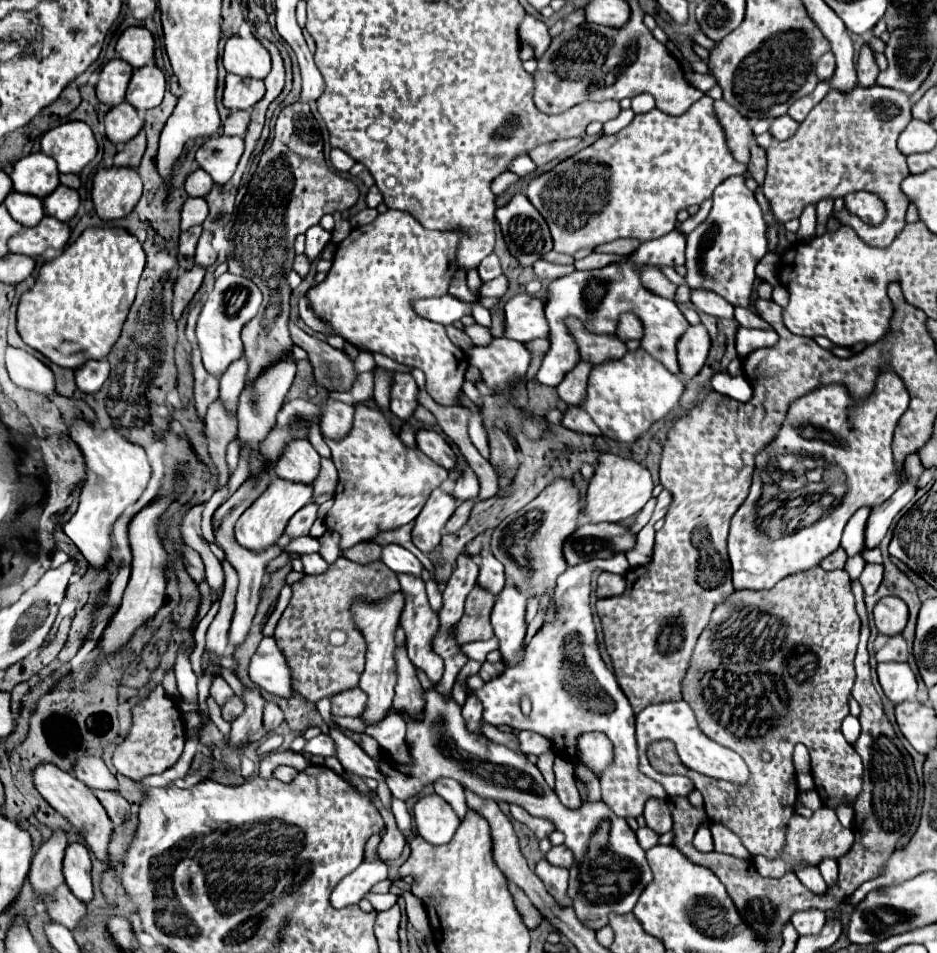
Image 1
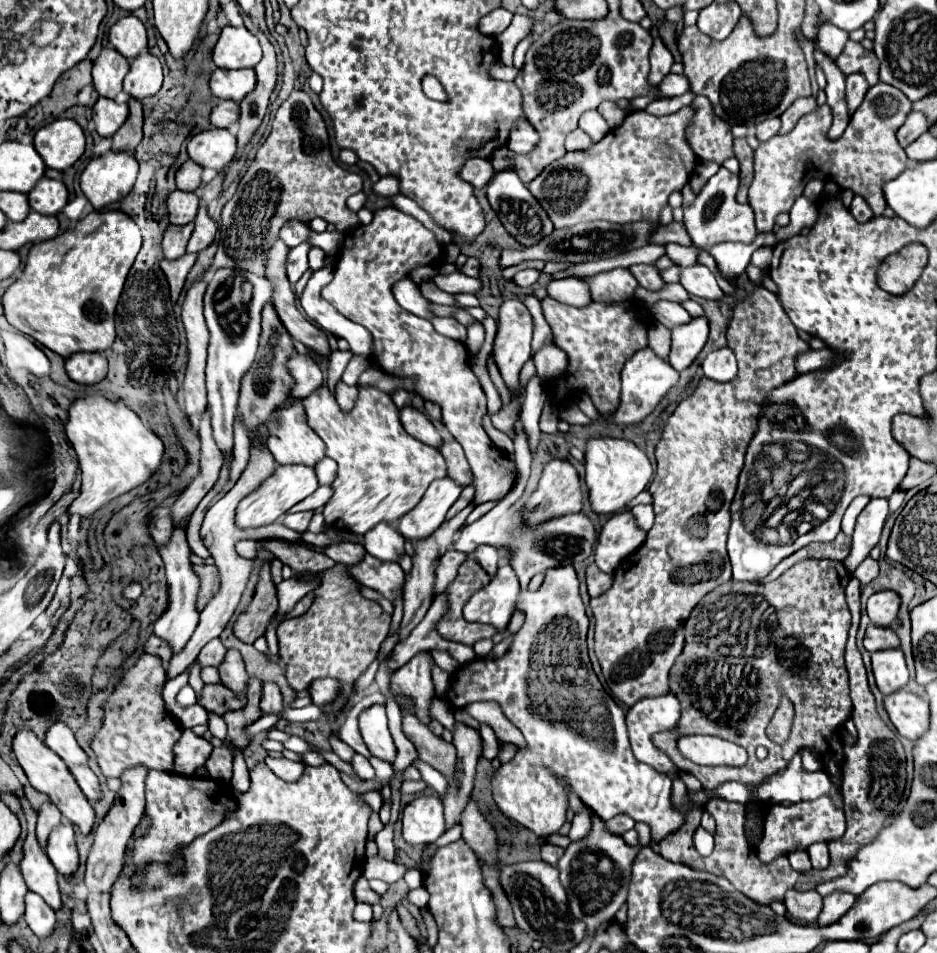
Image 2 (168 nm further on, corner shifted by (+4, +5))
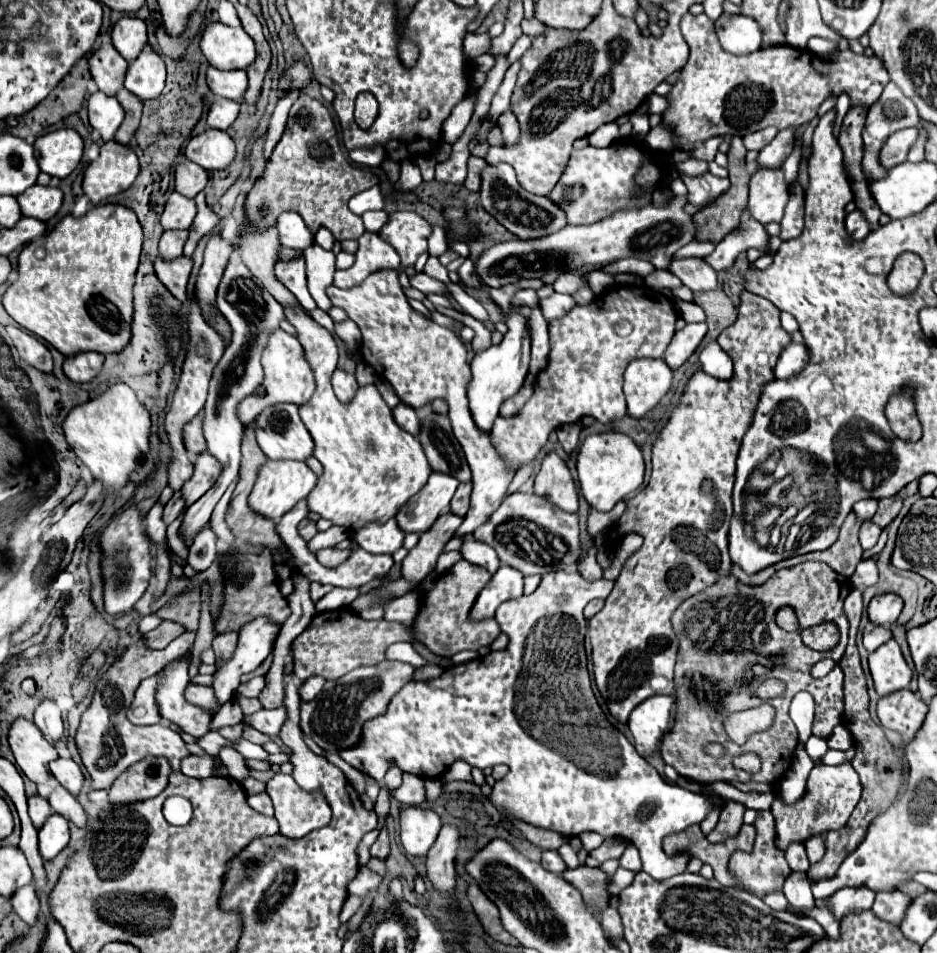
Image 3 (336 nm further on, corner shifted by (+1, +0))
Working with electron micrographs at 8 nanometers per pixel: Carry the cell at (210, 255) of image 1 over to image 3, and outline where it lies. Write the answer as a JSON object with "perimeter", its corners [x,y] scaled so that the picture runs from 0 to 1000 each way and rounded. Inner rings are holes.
{"perimeter":[[[216,200],[209,205],[209,215],[211,215],[211,226],[209,226],[209,230],[207,230],[205,238],[203,238],[203,249],[201,249],[199,257],[196,257],[196,268],[199,268],[199,270],[205,270],[211,253],[213,253],[218,247],[226,244],[228,238],[235,234],[235,228],[233,228],[228,221],[224,221],[224,217],[220,215]]]}

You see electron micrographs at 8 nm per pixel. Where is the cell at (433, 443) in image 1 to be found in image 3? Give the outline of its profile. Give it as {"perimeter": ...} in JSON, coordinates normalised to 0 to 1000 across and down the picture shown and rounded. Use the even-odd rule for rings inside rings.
{"perimeter":[[[427,423],[418,433],[420,433],[420,442],[423,442],[431,452],[435,452],[438,456],[446,459],[448,440],[446,440],[446,435],[444,435],[444,431],[442,431],[440,427],[435,427],[435,425]]]}

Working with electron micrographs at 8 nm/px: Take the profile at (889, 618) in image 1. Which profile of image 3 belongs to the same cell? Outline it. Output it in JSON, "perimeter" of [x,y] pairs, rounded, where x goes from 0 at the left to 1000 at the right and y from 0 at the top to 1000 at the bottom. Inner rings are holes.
{"perimeter":[[[941,622],[933,626],[926,635],[926,647],[933,656],[943,656],[950,658],[963,641],[963,626],[954,622]]]}

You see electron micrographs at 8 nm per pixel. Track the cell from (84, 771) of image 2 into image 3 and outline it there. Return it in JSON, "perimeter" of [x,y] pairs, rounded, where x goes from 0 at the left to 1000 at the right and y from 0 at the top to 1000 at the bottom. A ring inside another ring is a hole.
{"perimeter":[[[62,796],[53,801],[53,809],[55,813],[77,832],[77,834],[85,834],[85,828],[90,824],[90,813],[85,809],[85,805],[77,799],[77,796]]]}

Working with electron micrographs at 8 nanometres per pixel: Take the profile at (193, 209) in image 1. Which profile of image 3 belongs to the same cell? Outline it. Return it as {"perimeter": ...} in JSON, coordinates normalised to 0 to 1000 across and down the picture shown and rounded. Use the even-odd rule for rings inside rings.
{"perimeter":[[[186,200],[177,213],[171,232],[175,240],[203,240],[207,228],[209,228],[207,209],[199,209]]]}

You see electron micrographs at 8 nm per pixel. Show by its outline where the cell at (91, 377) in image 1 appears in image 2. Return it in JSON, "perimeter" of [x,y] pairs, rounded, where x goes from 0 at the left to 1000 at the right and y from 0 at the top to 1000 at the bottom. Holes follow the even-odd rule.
{"perimeter":[[[84,369],[69,378],[72,395],[84,403],[101,403],[114,395],[114,378],[108,369]]]}

